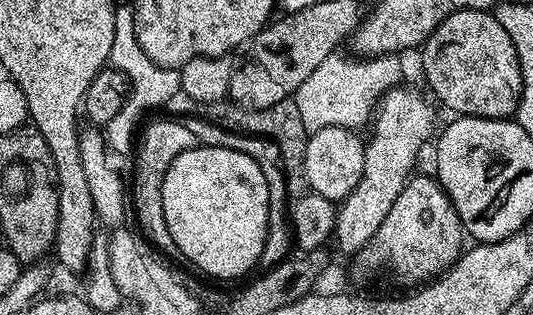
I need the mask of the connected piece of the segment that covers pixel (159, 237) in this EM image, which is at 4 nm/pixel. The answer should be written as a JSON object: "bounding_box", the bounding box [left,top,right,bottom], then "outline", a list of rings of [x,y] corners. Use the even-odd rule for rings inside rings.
{"bounding_box":[129,121,200,255],"outline":[[[155,121],[147,130],[145,129],[142,130],[137,141],[139,154],[135,157],[135,174],[132,175],[131,181],[129,177],[129,201],[130,204],[131,201],[135,204],[135,217],[139,220],[140,227],[143,228],[142,236],[144,238],[147,236],[156,245],[154,248],[160,254],[169,253],[171,255],[175,253],[175,244],[173,235],[169,235],[169,227],[165,223],[165,207],[161,199],[165,175],[169,171],[173,159],[177,159],[177,155],[181,155],[185,151],[196,149],[200,140],[193,130],[179,121]]]}

